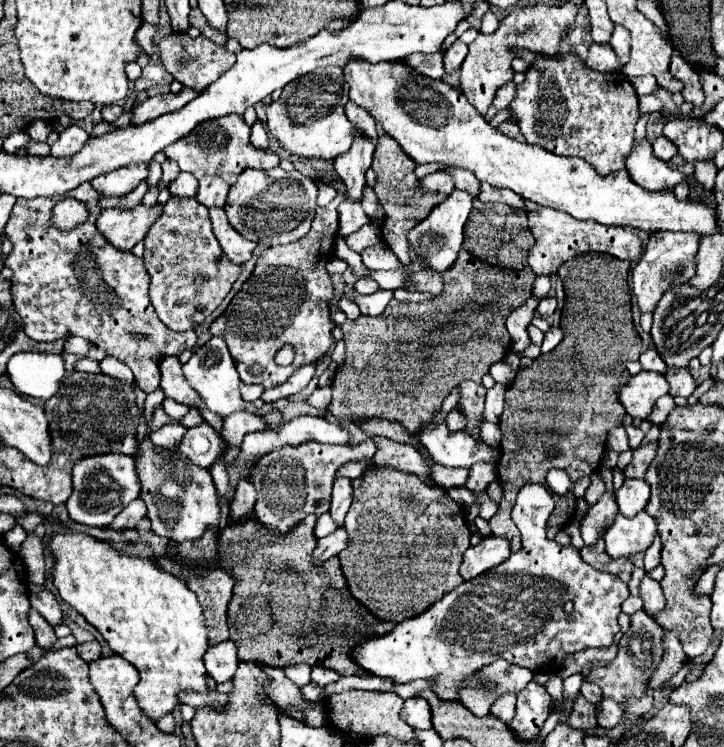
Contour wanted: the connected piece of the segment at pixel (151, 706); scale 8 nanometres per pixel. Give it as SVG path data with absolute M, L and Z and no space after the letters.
M60 521L50 523L52 537L48 547L54 559L54 585L60 591L60 597L102 633L110 649L130 661L140 671L140 683L136 685L134 695L144 713L148 713L148 717L152 719L158 719L178 705L178 691L206 691L206 667L202 655L208 649L208 637L204 613L196 593L192 593L182 579L160 569L154 557L124 555L108 541L100 541L92 535L72 531Z

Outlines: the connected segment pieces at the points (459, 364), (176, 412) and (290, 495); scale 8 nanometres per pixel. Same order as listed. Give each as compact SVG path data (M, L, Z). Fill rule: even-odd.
M462 249L458 253L456 265L440 275L444 281L448 281L448 289L442 289L442 293L434 299L426 299L420 303L392 299L386 311L378 317L360 315L354 321L346 319L346 323L342 323L346 359L334 377L332 401L328 405L328 413L332 413L338 421L356 423L374 417L392 417L392 421L402 423L410 435L416 435L416 429L420 429L420 421L432 419L432 413L440 409L452 387L456 387L464 379L480 383L480 379L488 373L488 367L508 355L512 339L504 323L506 317L514 309L522 307L524 301L530 297L536 279L532 269L500 269L472 257L468 251ZM462 299L470 299L470 315L464 311L458 313Z
M164 399L162 409L164 409L172 419L176 419L176 421L180 421L180 419L190 411L190 407L188 407L188 405L180 405L180 403L170 401L170 399Z
M374 439L362 441L360 445L346 447L346 445L322 445L322 443L304 443L298 447L286 445L266 457L262 457L256 467L252 469L252 481L258 489L256 499L256 517L276 529L280 533L290 531L296 523L300 523L306 515L322 515L330 509L330 489L332 477L336 475L338 467L352 459L372 459L376 453Z

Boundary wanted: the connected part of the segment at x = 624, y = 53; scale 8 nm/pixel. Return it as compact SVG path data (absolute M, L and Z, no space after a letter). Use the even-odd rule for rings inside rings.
M614 23L614 31L612 31L612 41L610 45L614 47L618 59L624 63L628 63L628 53L630 53L630 41L628 41L628 31L622 25Z

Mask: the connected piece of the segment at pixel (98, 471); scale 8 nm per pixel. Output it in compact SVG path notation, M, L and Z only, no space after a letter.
M122 453L94 455L78 461L72 471L74 491L68 499L68 513L74 521L86 525L110 525L114 517L140 495L140 481L136 475L134 457Z

